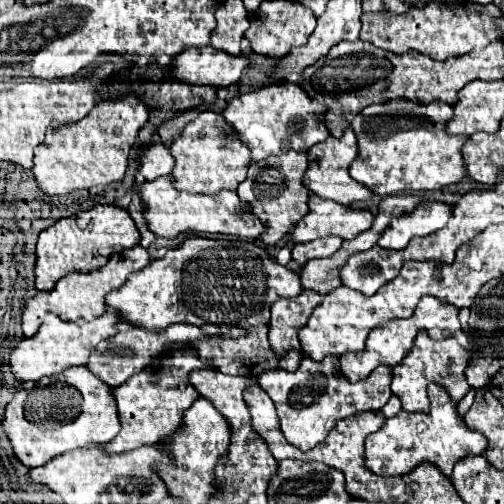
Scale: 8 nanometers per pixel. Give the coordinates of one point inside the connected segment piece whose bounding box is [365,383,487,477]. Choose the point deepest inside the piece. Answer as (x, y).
(408, 439)

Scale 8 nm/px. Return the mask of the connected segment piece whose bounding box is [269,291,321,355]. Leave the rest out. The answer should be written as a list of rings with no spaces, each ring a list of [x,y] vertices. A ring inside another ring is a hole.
[[[301,291],[301,295],[293,299],[277,299],[273,303],[269,341],[279,355],[289,349],[301,347],[297,331],[305,325],[305,319],[309,319],[317,303],[321,303],[321,295],[317,295],[315,291]]]

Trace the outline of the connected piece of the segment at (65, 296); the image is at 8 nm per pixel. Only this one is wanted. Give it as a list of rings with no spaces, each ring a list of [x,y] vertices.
[[[131,247],[121,253],[113,253],[109,257],[109,263],[105,267],[91,271],[91,273],[71,273],[65,279],[57,283],[57,287],[51,293],[37,293],[25,303],[23,315],[21,315],[21,327],[23,327],[23,337],[33,337],[39,327],[49,319],[57,317],[59,321],[77,321],[81,317],[97,317],[107,311],[105,307],[105,295],[125,283],[129,273],[141,271],[149,263],[149,253],[143,247]]]

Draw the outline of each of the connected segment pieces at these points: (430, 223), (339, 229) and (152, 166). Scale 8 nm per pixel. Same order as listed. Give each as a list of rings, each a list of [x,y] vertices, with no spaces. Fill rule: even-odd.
[[[423,203],[415,211],[391,219],[391,223],[381,233],[377,243],[393,251],[405,249],[413,237],[423,237],[445,227],[449,217],[451,217],[451,205]]]
[[[317,195],[309,197],[309,213],[297,223],[291,233],[291,241],[307,243],[319,237],[335,235],[341,239],[353,239],[367,231],[375,215],[363,209],[351,209],[339,205],[331,199],[321,199]]]
[[[161,143],[151,145],[149,149],[143,151],[141,165],[139,165],[139,175],[145,181],[153,181],[157,177],[169,175],[171,169],[173,169],[173,157]]]

